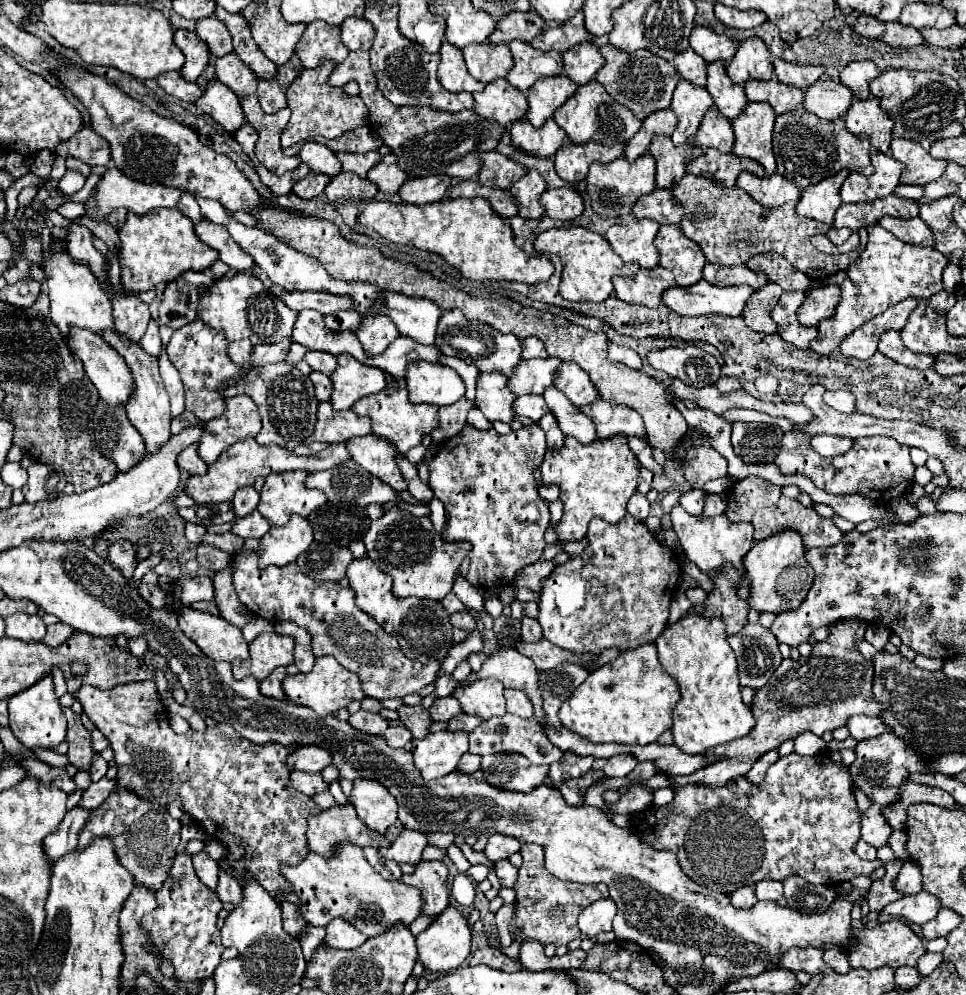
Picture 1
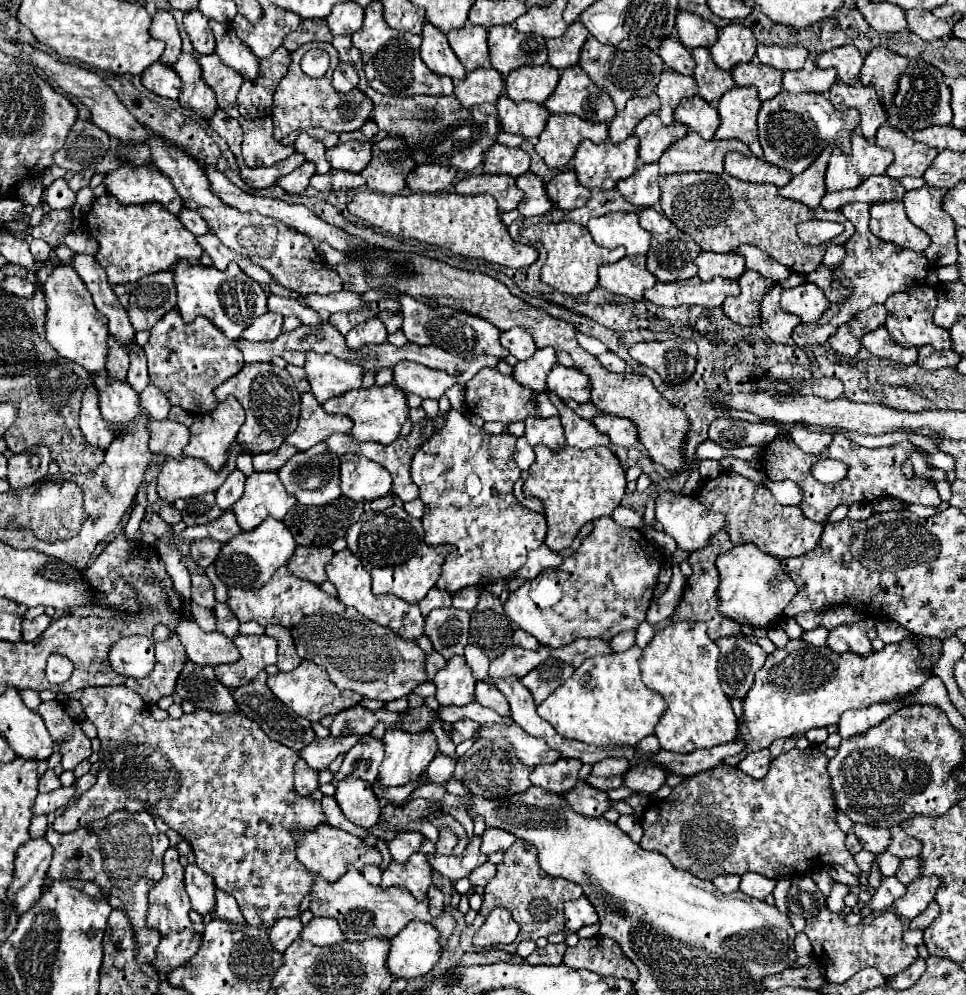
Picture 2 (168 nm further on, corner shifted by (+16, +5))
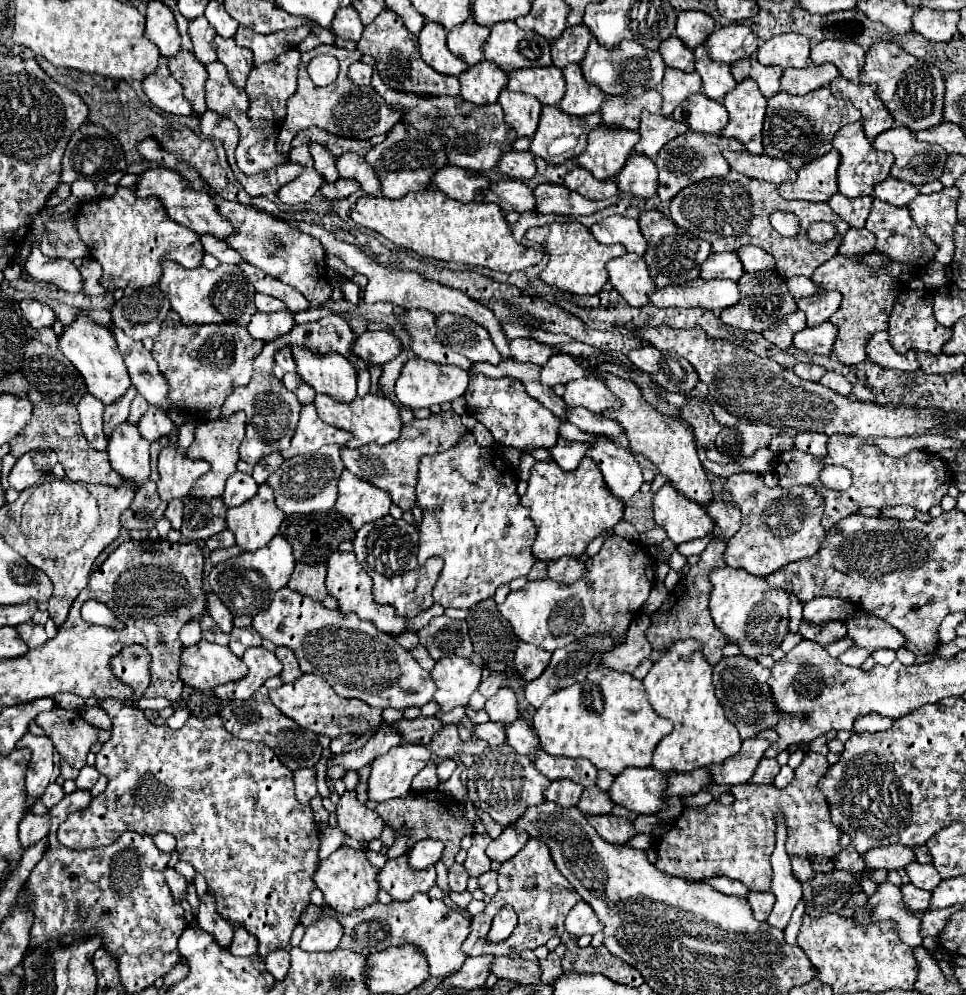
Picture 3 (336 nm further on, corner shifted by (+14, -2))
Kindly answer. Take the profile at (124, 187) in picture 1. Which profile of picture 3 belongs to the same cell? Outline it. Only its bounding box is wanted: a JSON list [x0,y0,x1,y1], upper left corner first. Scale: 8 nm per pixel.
[138,166,234,240]

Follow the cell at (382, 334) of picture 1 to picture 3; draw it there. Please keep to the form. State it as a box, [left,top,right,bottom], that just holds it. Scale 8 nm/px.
[354,330,402,364]

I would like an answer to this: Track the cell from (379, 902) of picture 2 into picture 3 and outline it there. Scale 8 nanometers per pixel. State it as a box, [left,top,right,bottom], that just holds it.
[324,894,472,978]

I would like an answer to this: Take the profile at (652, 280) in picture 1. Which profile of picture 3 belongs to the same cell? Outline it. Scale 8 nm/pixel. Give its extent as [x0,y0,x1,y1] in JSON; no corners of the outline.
[606,254,656,306]

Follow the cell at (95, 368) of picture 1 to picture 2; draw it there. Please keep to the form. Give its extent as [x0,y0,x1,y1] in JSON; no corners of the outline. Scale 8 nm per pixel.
[88,371,138,431]

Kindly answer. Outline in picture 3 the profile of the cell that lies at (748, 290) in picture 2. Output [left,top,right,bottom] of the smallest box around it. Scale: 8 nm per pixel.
[720,270,798,332]

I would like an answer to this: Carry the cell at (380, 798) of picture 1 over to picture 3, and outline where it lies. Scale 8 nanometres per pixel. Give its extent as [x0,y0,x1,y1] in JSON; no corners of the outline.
[336,790,384,840]

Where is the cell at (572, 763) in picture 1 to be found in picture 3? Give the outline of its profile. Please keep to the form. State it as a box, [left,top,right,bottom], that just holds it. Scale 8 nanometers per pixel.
[544,780,582,808]

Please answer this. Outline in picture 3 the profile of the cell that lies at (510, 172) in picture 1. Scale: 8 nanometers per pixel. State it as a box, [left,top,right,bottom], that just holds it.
[498,150,536,180]

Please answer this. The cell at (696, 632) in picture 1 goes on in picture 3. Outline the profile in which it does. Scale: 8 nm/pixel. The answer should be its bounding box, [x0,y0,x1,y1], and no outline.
[644,640,742,772]

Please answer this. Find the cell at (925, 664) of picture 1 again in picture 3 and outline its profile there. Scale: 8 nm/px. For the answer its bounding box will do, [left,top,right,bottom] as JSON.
[854,712,892,732]

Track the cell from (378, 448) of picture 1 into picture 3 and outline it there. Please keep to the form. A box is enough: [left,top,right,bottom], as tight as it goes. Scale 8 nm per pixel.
[336,470,392,530]

